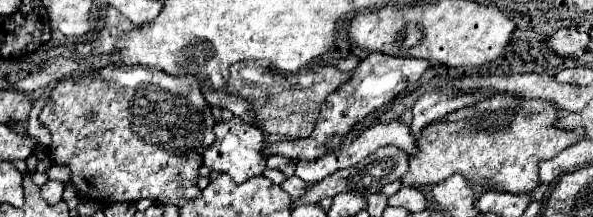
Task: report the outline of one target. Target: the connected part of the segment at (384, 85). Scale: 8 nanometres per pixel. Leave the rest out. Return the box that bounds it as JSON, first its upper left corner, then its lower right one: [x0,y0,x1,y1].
[265,53,429,161]

